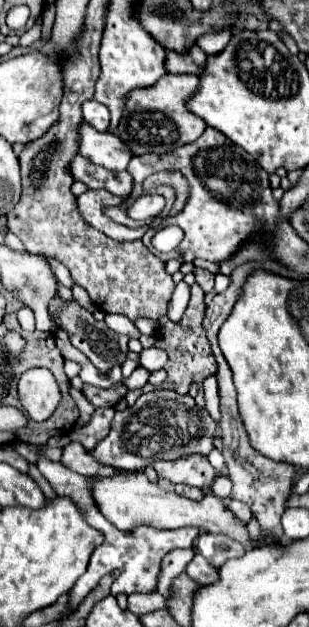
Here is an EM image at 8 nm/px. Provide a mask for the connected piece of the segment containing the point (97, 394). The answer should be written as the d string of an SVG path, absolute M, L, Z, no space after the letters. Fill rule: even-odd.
M84 385L84 395L86 399L94 405L94 407L114 407L118 403L120 397L126 395L128 387L126 385L114 385L110 389L98 389L98 387L92 387L92 385Z

